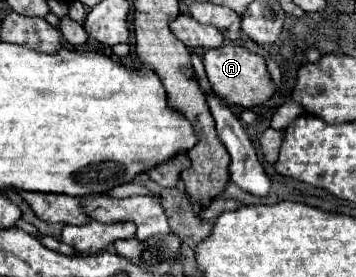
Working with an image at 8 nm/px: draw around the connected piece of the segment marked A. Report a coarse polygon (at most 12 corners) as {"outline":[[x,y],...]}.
{"outline":[[241,45],[203,53],[213,91],[249,109],[275,91],[261,55]]}

